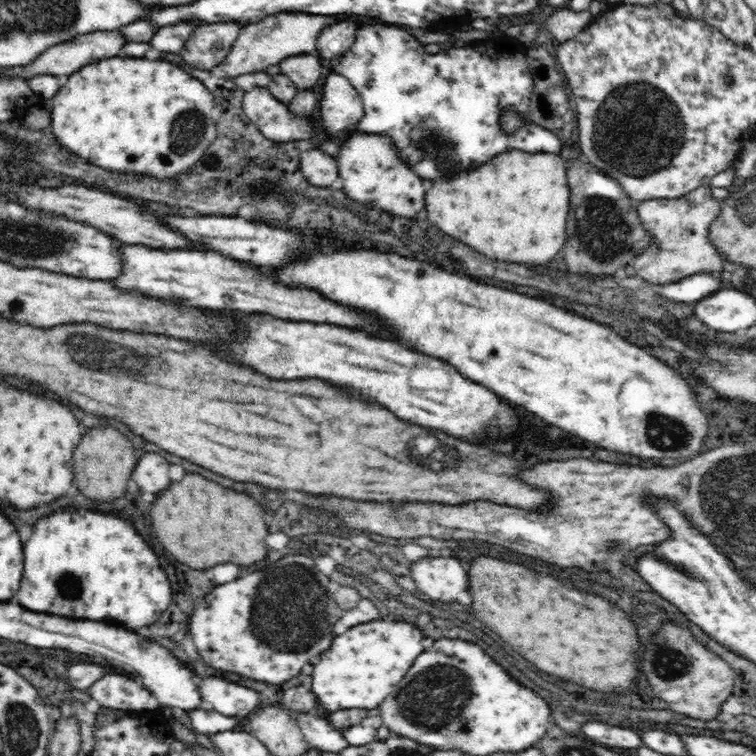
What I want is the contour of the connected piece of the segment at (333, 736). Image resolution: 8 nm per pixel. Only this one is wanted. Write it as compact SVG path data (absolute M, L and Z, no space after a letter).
M300 714L298 724L304 740L312 749L338 753L348 746L348 740L340 734L340 730L334 730L324 718Z

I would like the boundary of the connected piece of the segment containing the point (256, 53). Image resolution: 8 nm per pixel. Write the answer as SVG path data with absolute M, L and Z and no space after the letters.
M277 12L258 22L254 27L244 28L237 34L230 52L215 69L226 74L227 78L236 78L243 74L264 72L268 66L278 64L286 58L296 55L311 54L316 50L318 34L324 26L338 21L352 20L350 15L312 15L302 12Z

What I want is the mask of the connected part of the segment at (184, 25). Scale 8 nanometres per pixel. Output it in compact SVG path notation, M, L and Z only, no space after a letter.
M180 21L170 26L160 27L149 40L151 48L159 50L161 53L180 54L182 47L187 43L192 31L204 22L201 21Z

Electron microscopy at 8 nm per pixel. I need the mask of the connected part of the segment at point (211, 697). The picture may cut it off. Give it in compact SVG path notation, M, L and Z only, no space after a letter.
M204 678L196 680L200 682L201 700L205 708L225 714L226 716L236 716L244 718L260 706L260 694L250 688L236 684L236 682L226 682L222 678Z

